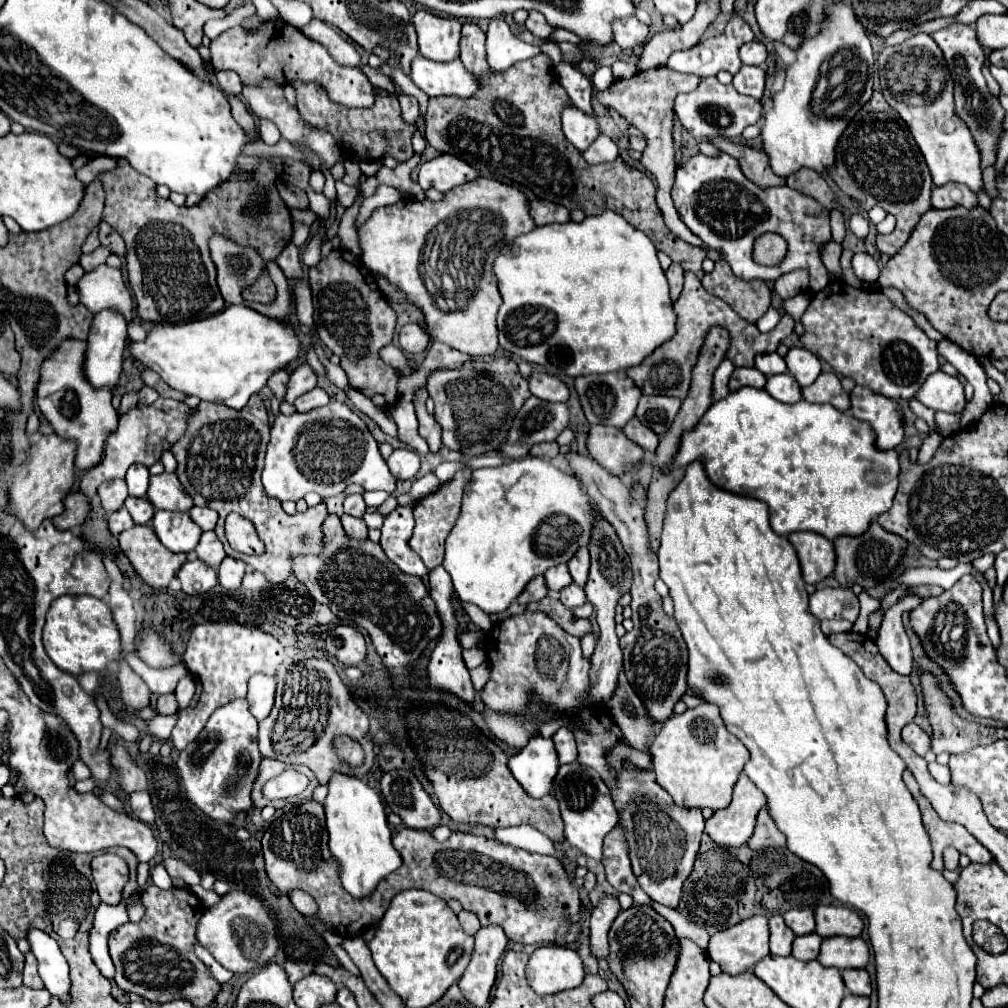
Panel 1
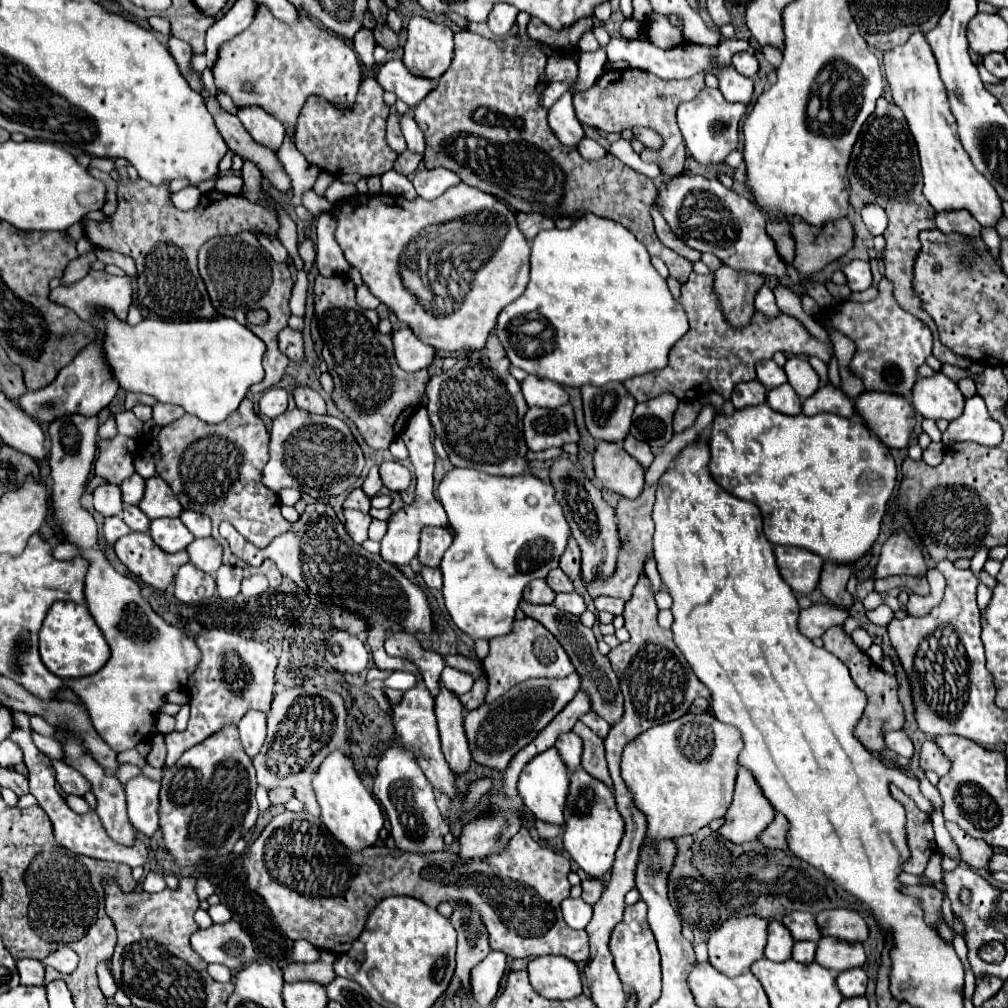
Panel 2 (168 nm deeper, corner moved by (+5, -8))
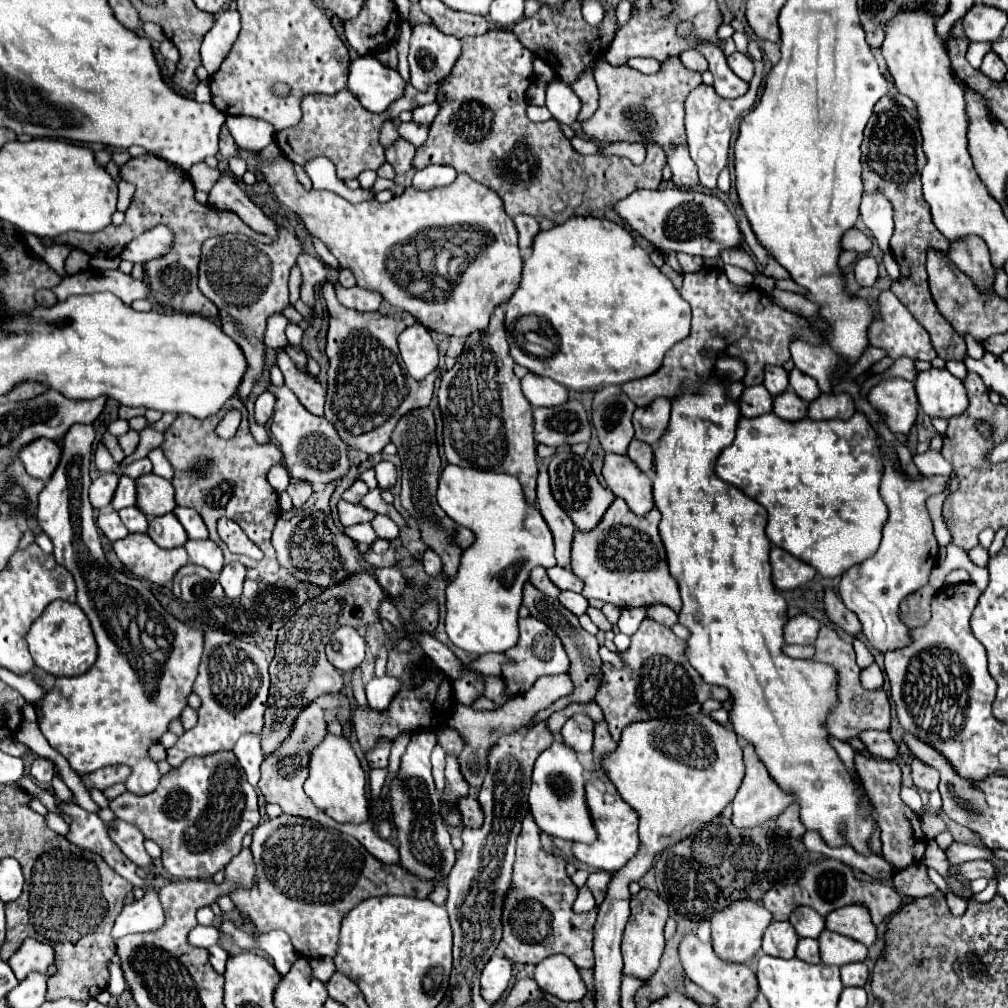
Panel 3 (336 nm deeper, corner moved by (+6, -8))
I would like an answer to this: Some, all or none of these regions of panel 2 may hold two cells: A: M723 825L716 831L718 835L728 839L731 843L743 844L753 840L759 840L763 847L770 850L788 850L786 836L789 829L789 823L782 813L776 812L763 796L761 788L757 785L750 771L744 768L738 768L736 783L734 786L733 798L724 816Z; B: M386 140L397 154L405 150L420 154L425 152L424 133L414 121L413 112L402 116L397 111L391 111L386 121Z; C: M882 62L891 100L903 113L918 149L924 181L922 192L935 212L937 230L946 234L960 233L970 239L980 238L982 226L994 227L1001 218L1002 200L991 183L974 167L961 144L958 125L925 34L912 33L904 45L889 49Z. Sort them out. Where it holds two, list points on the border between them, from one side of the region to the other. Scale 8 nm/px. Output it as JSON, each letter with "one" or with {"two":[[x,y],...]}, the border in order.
{"A":{"two":[[776,812],[772,820],[756,837],[757,839]]},"B":{"two":[[402,116],[400,121],[406,149]]},"C":{"two":[[935,212],[941,212],[945,209],[966,209],[981,226]]}}

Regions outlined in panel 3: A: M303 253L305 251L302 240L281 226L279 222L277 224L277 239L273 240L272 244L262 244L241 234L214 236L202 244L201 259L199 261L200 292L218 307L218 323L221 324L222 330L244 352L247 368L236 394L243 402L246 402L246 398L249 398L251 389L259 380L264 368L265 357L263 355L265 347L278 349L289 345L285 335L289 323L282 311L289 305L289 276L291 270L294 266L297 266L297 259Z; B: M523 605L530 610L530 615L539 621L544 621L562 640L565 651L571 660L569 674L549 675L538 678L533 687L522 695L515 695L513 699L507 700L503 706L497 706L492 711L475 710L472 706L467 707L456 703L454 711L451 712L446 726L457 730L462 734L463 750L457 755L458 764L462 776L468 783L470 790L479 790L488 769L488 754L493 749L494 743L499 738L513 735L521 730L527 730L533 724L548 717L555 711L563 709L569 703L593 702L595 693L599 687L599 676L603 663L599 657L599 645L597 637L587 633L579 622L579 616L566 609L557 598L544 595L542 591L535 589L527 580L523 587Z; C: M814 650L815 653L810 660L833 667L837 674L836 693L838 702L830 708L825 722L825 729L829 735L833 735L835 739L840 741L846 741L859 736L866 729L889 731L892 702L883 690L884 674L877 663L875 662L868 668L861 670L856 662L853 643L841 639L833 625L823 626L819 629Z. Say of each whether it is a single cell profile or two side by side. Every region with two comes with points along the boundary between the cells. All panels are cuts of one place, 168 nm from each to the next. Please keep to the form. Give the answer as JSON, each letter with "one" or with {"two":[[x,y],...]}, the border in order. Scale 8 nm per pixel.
{"A":{"two":[[281,312],[274,313],[266,321],[263,335],[263,343],[266,346]]},"B":{"two":[[569,673],[572,683],[571,691],[542,708],[532,718],[533,723]]},"C":{"two":[[861,670],[858,680],[864,689],[882,688]]}}

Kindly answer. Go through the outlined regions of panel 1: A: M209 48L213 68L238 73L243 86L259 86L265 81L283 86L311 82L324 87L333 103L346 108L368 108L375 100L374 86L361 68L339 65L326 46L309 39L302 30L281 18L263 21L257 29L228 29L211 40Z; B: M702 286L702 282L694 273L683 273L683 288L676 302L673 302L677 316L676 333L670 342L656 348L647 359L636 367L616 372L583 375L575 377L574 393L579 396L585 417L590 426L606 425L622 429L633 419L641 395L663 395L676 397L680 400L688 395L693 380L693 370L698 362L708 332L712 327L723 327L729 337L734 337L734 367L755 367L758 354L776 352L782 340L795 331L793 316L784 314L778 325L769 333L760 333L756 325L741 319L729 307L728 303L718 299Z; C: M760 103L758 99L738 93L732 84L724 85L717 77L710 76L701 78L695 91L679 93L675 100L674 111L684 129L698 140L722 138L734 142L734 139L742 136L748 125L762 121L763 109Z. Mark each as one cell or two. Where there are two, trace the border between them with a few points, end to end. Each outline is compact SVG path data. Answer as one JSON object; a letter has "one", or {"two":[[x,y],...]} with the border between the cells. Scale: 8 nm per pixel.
{"A":"one","B":{"two":[[627,370],[626,373],[631,381],[643,393]]},"C":"one"}

